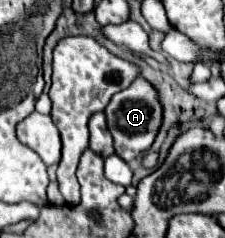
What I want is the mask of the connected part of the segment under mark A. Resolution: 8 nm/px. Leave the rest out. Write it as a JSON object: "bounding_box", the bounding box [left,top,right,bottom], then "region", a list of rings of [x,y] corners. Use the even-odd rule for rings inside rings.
{"bounding_box":[105,77,161,161],"region":[[[137,77],[127,89],[115,93],[115,97],[109,101],[105,109],[105,115],[109,131],[113,135],[115,155],[119,155],[123,161],[131,161],[139,157],[139,153],[149,149],[161,125],[161,105],[157,101],[157,93],[143,77]]]}

